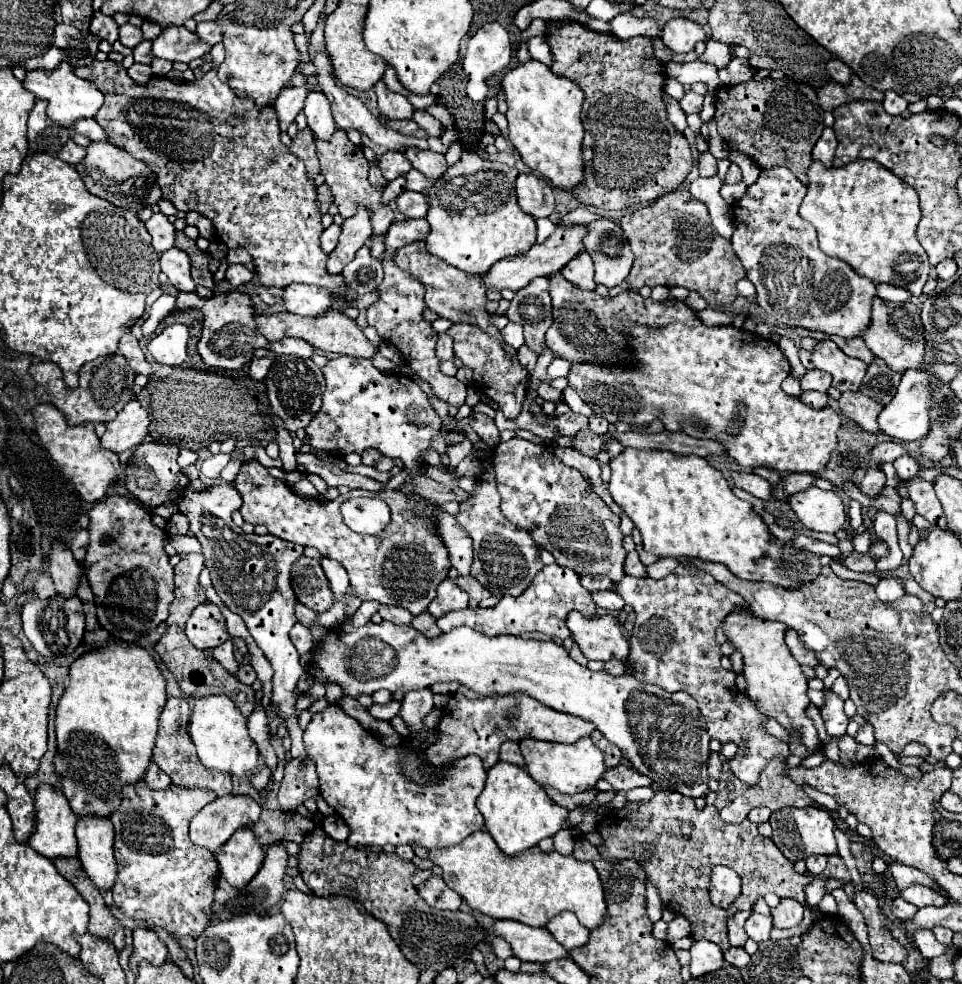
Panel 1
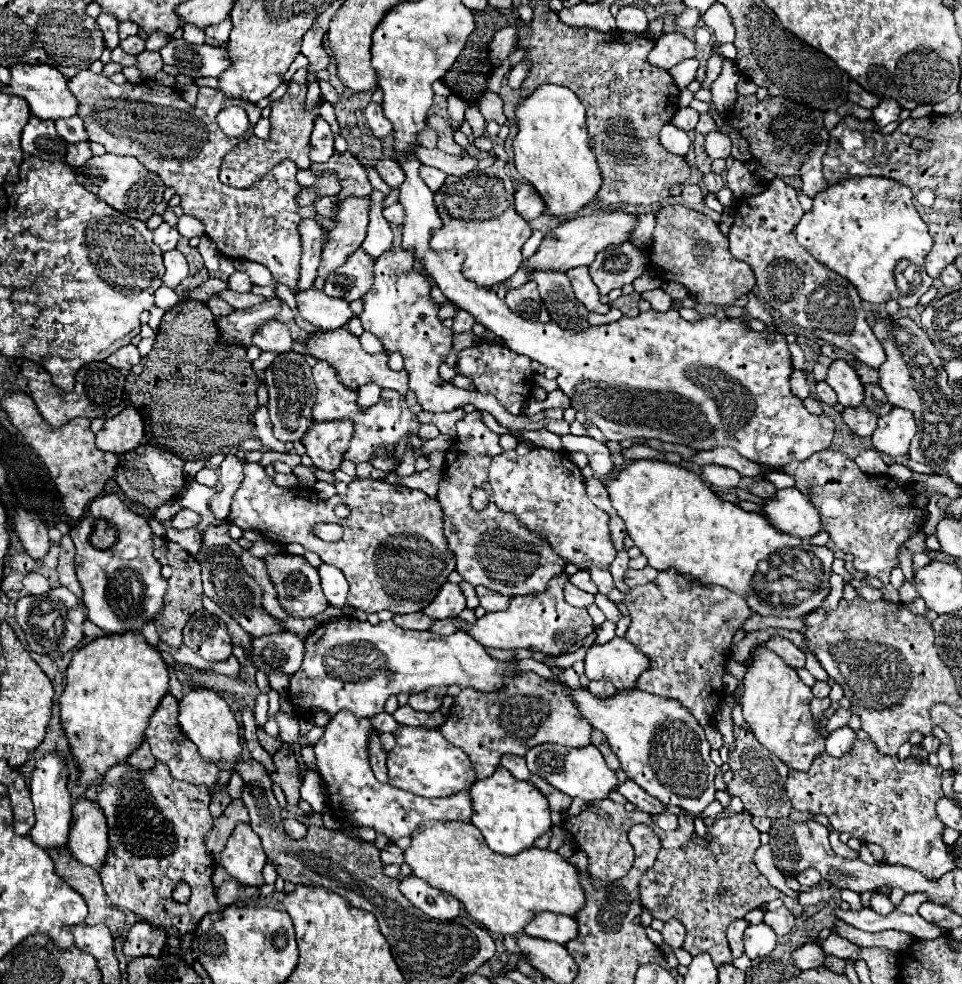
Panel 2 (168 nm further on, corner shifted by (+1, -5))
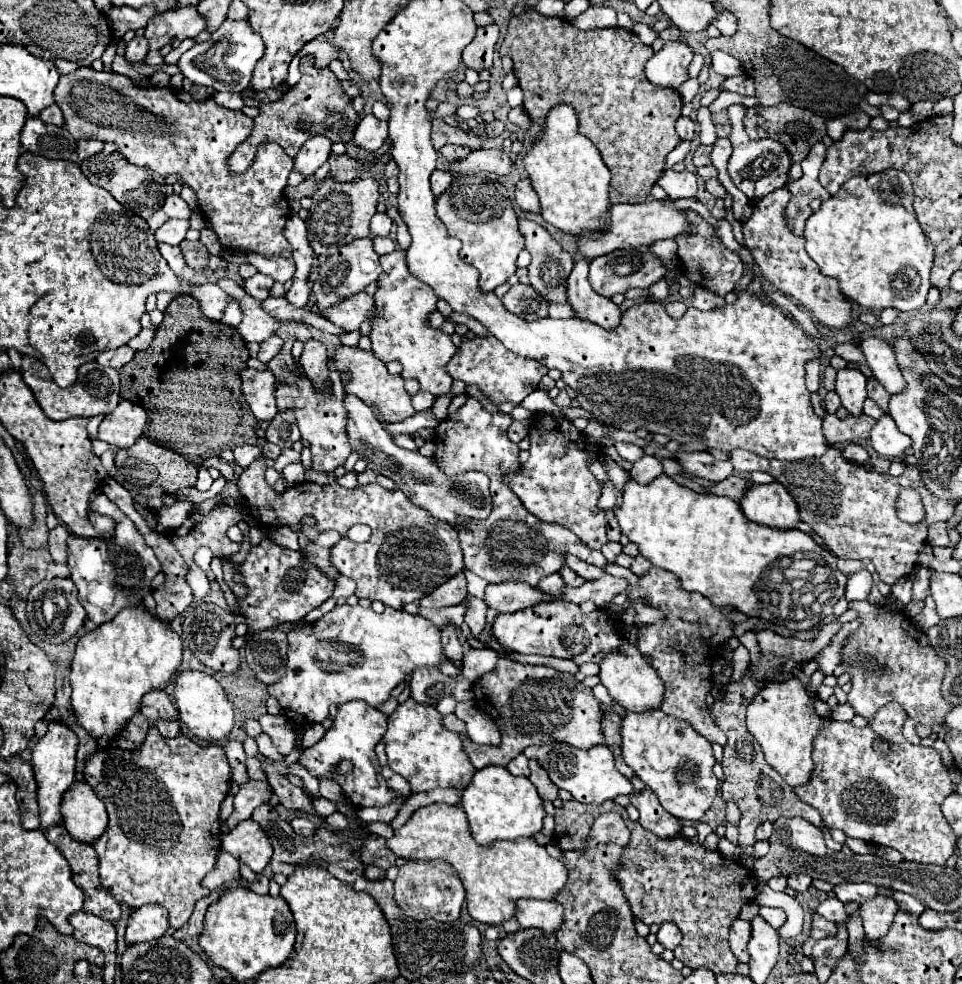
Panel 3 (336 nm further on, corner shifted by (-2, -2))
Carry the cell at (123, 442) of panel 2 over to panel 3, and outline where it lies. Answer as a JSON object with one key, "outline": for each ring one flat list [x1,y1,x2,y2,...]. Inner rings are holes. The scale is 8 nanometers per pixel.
{"outline":[[120,400,114,412,106,414,98,428,98,438,116,448,130,448,144,432,146,410,130,400]]}

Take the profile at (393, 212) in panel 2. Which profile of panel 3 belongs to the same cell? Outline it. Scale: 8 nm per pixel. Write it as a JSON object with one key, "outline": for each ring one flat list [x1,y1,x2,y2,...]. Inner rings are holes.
{"outline":[[374,214,372,222,370,222,370,236,376,238,376,236,388,236,392,228,392,220,388,218,388,214]]}

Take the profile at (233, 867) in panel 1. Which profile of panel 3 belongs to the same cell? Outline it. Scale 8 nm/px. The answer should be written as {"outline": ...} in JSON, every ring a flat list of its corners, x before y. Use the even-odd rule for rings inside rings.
{"outline":[[242,820,234,830,226,832,222,836,222,850,248,864,256,874,260,874,272,858,272,846,266,832,260,830,254,820]]}

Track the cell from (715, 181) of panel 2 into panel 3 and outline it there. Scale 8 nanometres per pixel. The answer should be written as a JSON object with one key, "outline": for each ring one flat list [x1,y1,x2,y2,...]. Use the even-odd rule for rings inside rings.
{"outline":[[710,178,710,180,706,180,706,190,714,196,714,198,726,198,726,188,718,182,718,178]]}

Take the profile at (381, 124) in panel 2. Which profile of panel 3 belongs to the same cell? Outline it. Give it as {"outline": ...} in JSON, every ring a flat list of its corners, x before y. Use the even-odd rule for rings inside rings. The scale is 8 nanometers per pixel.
{"outline":[[364,114,364,118,360,120,356,134,352,138,352,146,360,148,360,150,368,150,374,152,382,146,382,142,388,138,388,130,386,130,386,122,374,118,374,114]]}

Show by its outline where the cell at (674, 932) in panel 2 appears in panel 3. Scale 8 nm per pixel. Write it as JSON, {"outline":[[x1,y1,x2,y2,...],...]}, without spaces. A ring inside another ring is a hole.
{"outline":[[666,922,666,924,662,924,662,926,660,926,660,930,658,930,658,934,656,934,656,940,658,940,664,948,674,950,674,948,680,944,682,934,680,934,678,926,674,926,674,924]]}

